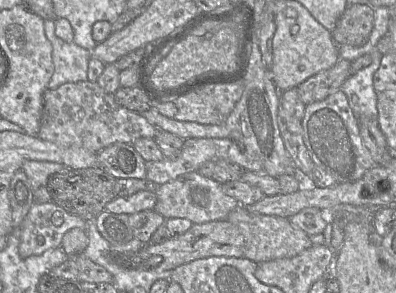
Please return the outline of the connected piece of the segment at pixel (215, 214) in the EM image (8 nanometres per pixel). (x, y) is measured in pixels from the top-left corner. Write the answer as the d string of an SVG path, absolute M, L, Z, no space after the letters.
M198 171L183 174L166 182L154 190L157 202L154 211L165 219L187 218L193 224L226 219L227 215L239 206L238 201L225 194L222 184L201 175Z

